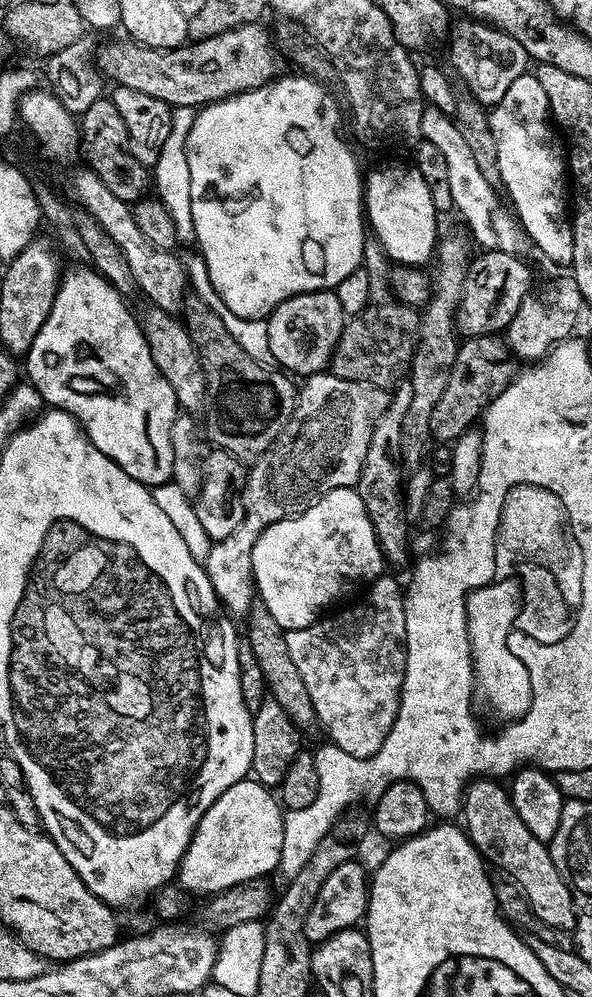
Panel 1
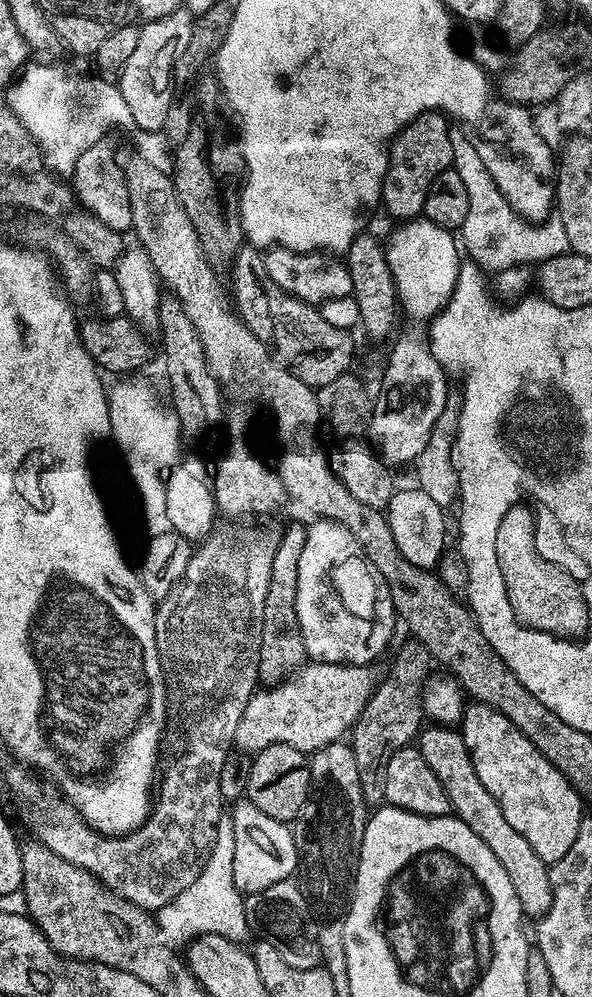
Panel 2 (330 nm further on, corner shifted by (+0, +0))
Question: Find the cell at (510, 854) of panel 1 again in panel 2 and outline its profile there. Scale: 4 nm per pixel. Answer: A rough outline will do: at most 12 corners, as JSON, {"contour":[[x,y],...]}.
{"contour":[[452,726],[425,727],[418,747],[456,819],[514,885],[525,917],[552,905],[549,865],[478,782]]}

